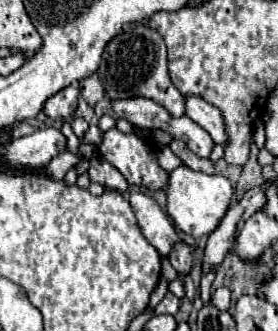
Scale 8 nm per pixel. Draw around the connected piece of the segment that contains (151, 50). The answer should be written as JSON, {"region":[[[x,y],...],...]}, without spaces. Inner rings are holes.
{"region":[[[137,24],[135,28],[115,36],[105,48],[105,92],[111,100],[123,98],[149,98],[161,104],[171,116],[185,114],[185,98],[173,86],[167,70],[165,42],[159,32],[151,30],[147,24]]]}

